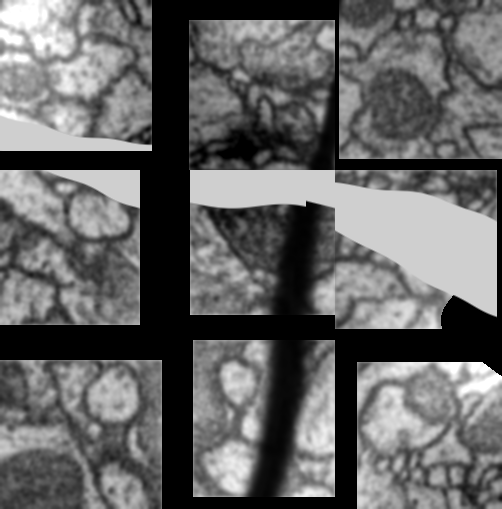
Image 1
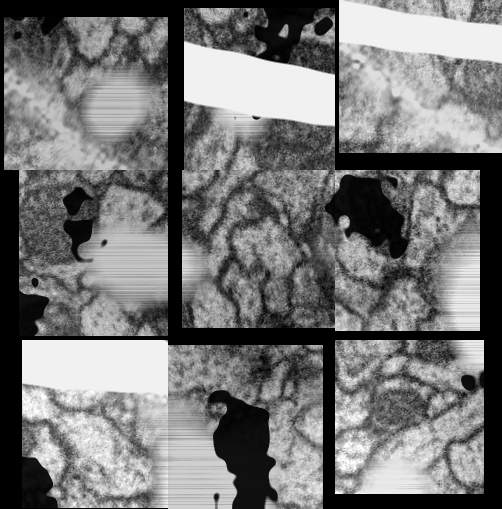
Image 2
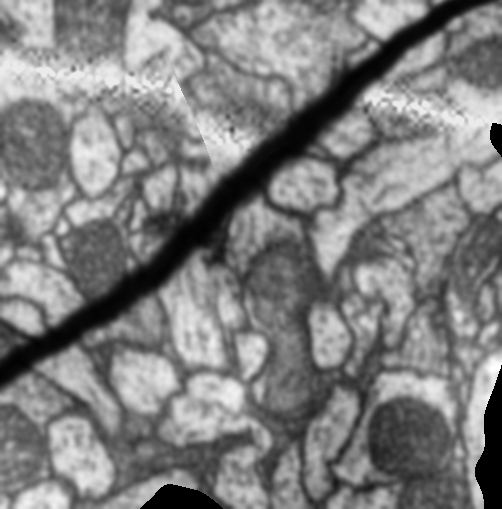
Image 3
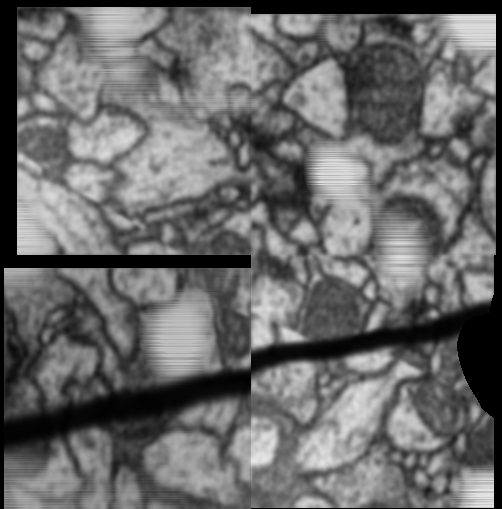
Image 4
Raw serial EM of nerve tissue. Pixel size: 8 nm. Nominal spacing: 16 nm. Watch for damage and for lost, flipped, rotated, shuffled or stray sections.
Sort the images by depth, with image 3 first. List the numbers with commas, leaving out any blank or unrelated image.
3, 4, 2, 1

